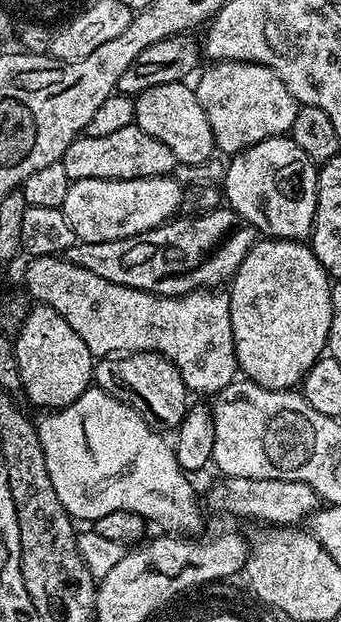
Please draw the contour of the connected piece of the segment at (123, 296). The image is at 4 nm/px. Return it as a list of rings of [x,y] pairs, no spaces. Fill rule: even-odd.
[[[66,256],[33,257],[26,262],[27,270],[23,273],[22,284],[32,302],[53,307],[89,347],[92,358],[106,359],[125,353],[159,353],[168,357],[177,367],[181,379],[187,384],[192,394],[209,393],[216,395],[236,380],[239,364],[233,343],[233,323],[229,319],[230,296],[222,288],[195,289],[180,297],[162,297],[156,293],[137,291],[121,283],[109,283],[101,275],[93,275],[85,267],[74,265]]]

